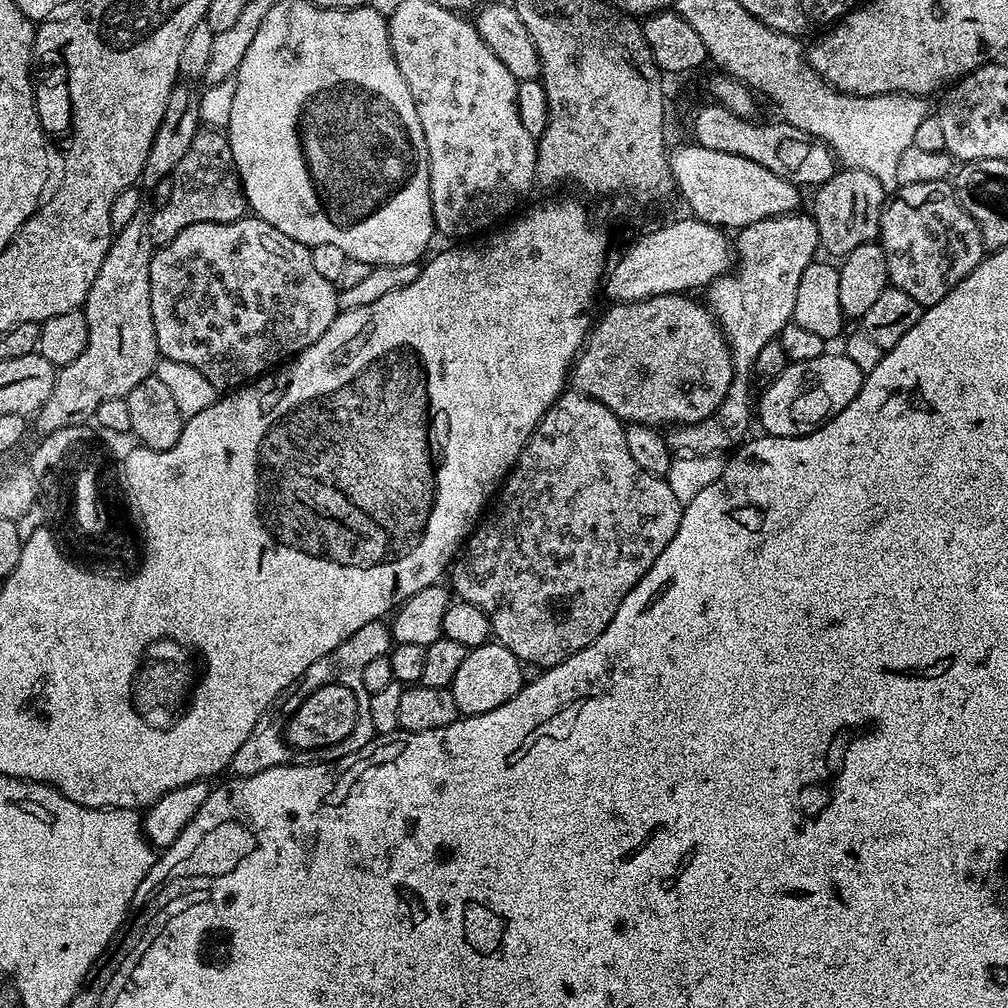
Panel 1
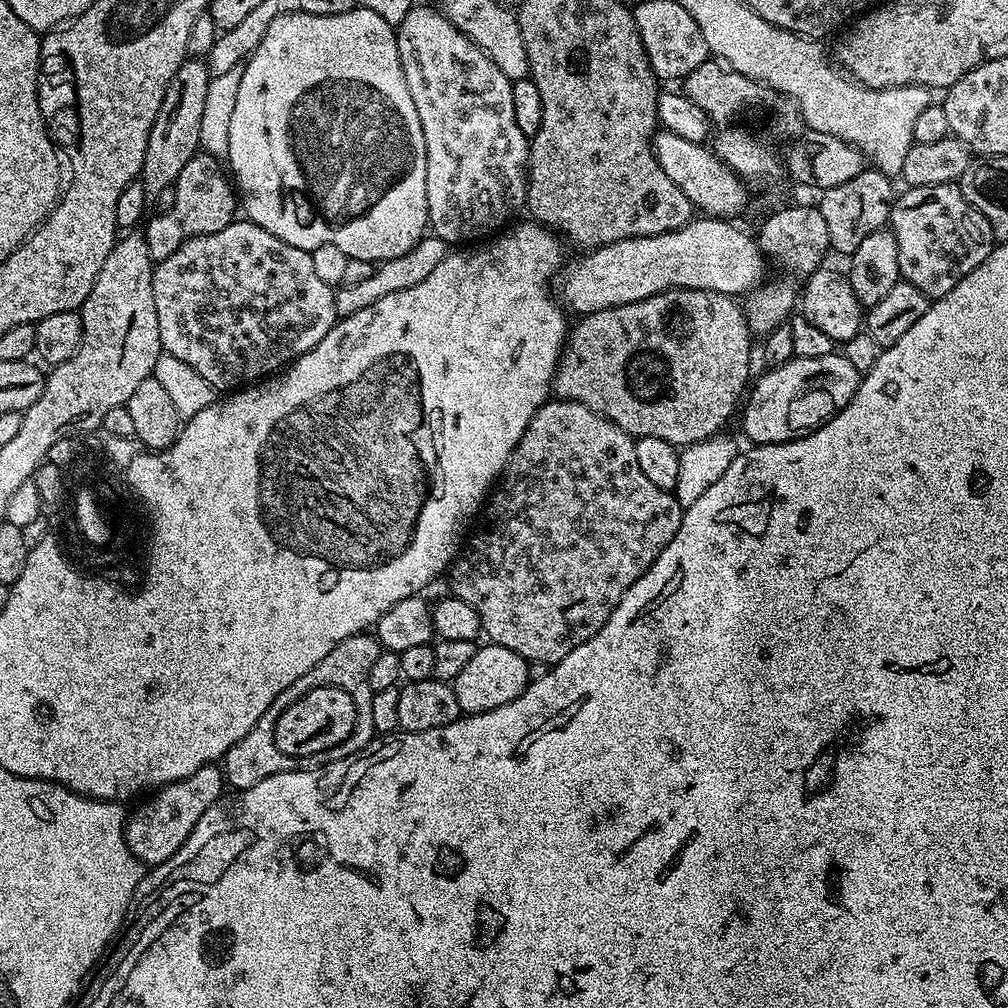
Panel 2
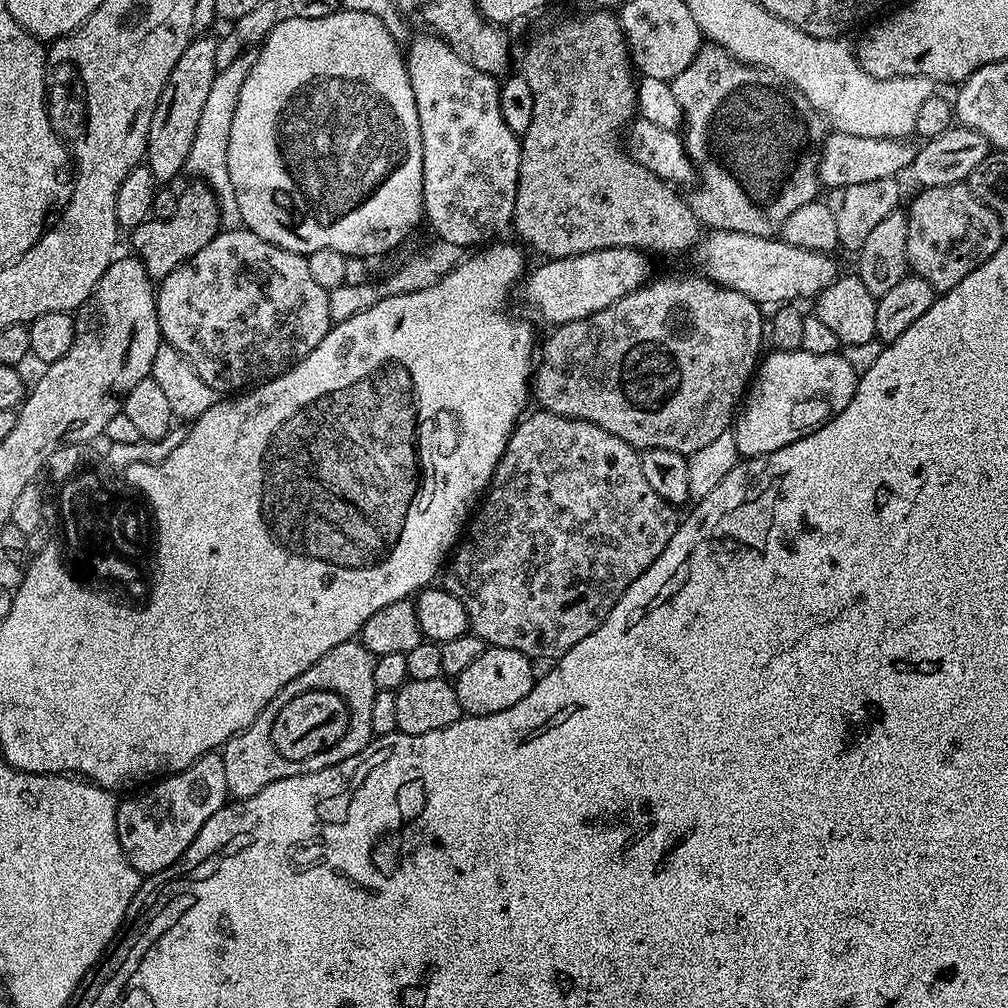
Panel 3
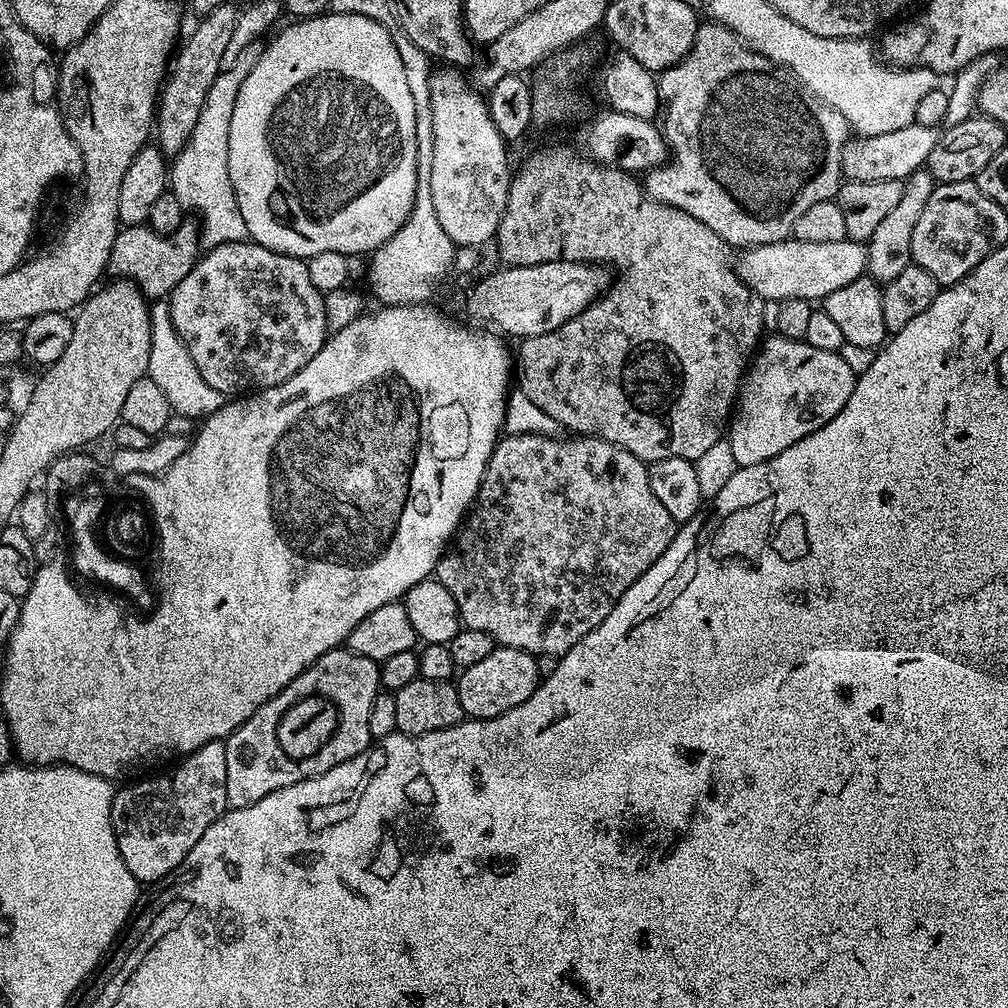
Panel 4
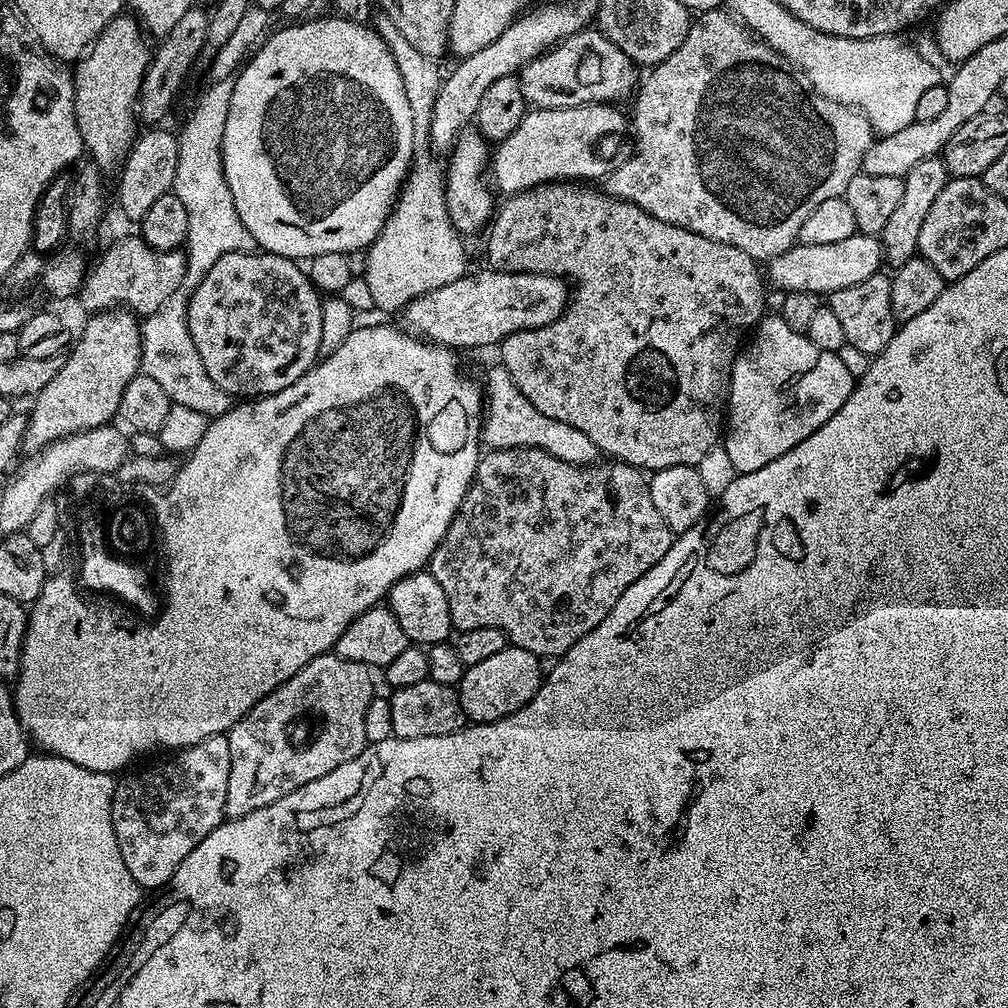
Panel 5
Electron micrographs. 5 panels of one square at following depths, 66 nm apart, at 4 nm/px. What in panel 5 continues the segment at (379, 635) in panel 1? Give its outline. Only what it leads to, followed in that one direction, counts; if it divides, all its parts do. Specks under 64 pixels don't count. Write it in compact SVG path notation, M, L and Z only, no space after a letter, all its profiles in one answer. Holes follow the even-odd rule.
M325 654L302 666L302 670L294 674L294 678L282 682L282 686L278 686L270 694L266 694L266 698L257 702L226 734L230 742L230 786L226 786L225 817L233 820L254 810L262 810L262 806L270 806L270 802L286 798L286 794L298 790L298 786L306 786L306 782L322 778L322 774L338 770L342 762L358 758L358 754L362 754L369 745L366 738L366 706L370 706L374 695L371 675L373 673L368 665L362 662ZM307 712L313 712L320 719L320 729L307 742L297 746L290 735L290 729L297 723L295 720Z

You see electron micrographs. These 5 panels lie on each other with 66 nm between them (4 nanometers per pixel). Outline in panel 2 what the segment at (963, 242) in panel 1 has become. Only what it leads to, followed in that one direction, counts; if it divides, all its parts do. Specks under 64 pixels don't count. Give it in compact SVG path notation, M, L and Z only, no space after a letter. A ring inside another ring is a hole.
M955 183L935 184L934 186L905 187L904 193L897 195L892 201L892 212L888 215L890 231L894 234L894 242L898 242L898 266L900 279L910 282L910 286L918 286L929 301L939 300L941 296L950 294L954 286L970 270L974 270L991 254L994 237L990 230L990 222L964 200L959 187Z

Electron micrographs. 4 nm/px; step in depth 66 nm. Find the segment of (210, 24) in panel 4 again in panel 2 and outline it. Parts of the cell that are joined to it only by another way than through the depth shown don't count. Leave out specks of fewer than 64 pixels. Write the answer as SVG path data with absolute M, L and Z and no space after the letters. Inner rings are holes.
M186 58L182 66L178 66L174 78L170 78L170 86L166 86L166 98L162 98L158 118L154 118L154 126L150 126L146 158L138 177L138 183L146 190L146 198L150 202L155 201L163 189L175 185L176 176L182 174L182 166L201 151L202 109L206 103L209 79L208 65L203 59Z

